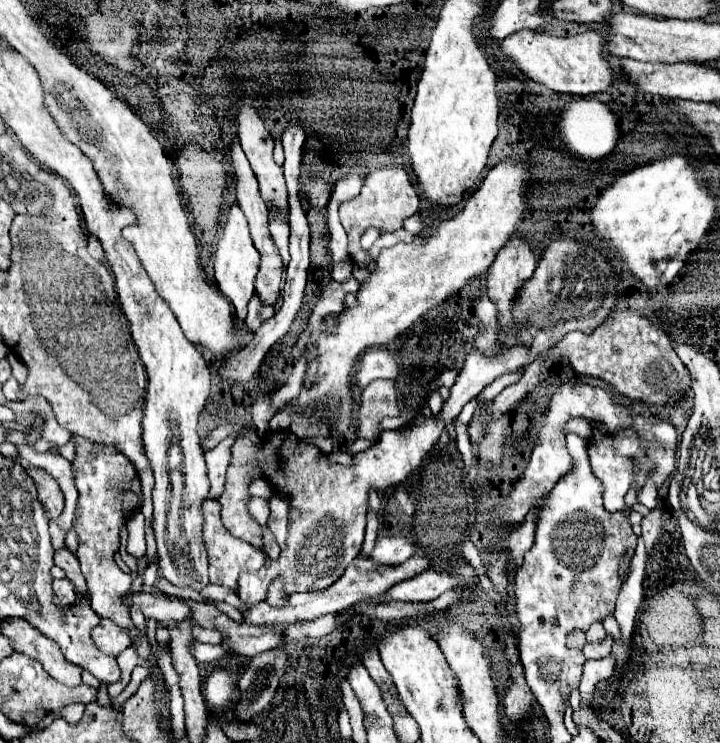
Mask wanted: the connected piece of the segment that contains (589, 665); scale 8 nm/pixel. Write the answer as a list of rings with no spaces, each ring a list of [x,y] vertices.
[[[605,657],[605,659],[589,659],[583,667],[583,675],[581,685],[579,685],[579,693],[581,693],[581,705],[587,705],[593,697],[595,685],[601,679],[607,679],[613,673],[613,657]]]

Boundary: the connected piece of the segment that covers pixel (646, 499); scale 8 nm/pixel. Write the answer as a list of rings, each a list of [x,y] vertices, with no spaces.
[[[650,477],[647,479],[644,488],[638,492],[637,497],[638,502],[650,510],[660,505],[658,500],[658,490]]]

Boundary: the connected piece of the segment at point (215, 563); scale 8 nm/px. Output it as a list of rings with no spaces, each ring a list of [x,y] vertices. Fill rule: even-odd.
[[[215,499],[205,501],[205,545],[209,553],[209,579],[215,585],[225,585],[229,589],[237,589],[237,579],[243,571],[257,571],[265,565],[265,553],[251,547],[247,541],[235,539],[231,533],[221,533],[219,505]]]

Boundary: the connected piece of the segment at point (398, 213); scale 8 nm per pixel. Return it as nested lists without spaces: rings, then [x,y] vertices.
[[[401,167],[377,169],[377,171],[369,173],[367,179],[363,181],[361,193],[351,201],[343,201],[339,207],[341,225],[345,227],[345,231],[349,235],[349,257],[353,259],[353,263],[357,263],[357,265],[367,263],[367,253],[361,249],[359,239],[369,227],[375,227],[381,231],[397,231],[397,229],[401,229],[401,223],[407,217],[411,217],[419,211],[419,203],[421,203],[421,199],[409,181],[409,175]]]

